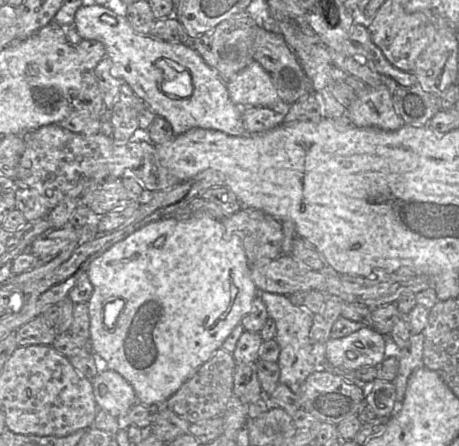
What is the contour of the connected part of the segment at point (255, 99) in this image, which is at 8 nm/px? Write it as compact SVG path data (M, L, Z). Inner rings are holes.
M257 61L226 84L231 101L242 109L263 107L287 115L290 106L282 102L270 75Z

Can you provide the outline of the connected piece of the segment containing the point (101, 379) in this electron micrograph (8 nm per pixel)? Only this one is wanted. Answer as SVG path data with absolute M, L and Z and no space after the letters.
M105 369L92 380L92 386L98 408L126 421L129 410L138 402L131 384L116 371Z

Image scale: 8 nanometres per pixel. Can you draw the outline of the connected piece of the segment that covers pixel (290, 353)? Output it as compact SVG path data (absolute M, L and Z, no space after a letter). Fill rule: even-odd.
M259 292L259 298L261 298L266 306L268 317L272 319L276 325L276 335L274 339L280 348L278 359L280 368L279 382L288 386L298 395L300 387L306 378L320 368L313 354L314 343L310 333L315 315L307 308L293 304L287 295Z

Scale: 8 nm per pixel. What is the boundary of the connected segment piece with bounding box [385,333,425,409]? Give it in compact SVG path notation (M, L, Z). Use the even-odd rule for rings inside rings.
M423 333L413 334L407 349L398 349L395 343L386 337L385 356L396 356L399 359L399 370L396 378L392 381L396 388L396 409L403 403L408 379L411 373L422 366L425 336Z

